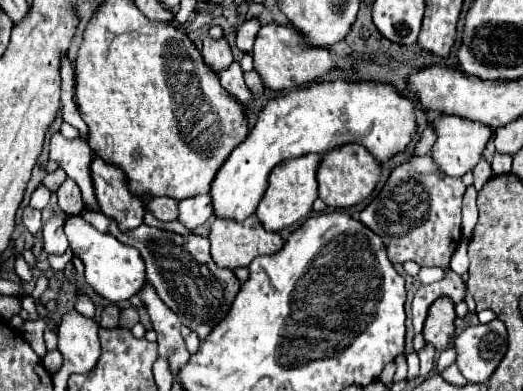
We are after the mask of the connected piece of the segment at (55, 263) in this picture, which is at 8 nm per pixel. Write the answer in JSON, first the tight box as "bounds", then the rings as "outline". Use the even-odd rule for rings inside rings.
{"bounds":[48,248,73,271],"outline":[[[70,248],[59,258],[54,258],[54,255],[48,256],[48,261],[50,263],[50,266],[55,271],[63,270],[66,266],[66,264],[71,261],[73,257],[73,252]]]}

